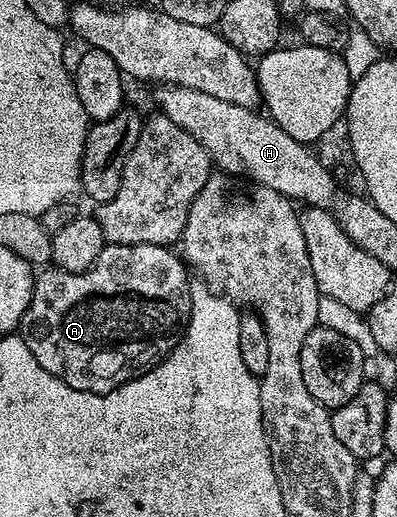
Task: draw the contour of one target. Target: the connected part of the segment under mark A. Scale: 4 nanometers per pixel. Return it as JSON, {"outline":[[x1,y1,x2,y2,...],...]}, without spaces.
{"outline":[[112,243,102,250,100,257,96,257,94,264,86,271,80,273,68,273,57,269,46,269,43,275,39,274,34,281,34,292,30,298,28,309,24,313,20,324,21,338,32,349,32,357,40,361,48,373,52,373,58,378,60,383,66,384,71,391,87,391,103,395,120,385,124,385,128,380,134,379,138,375,143,375,146,371,151,371,155,365,162,359,167,359,170,351,182,340,182,335,186,332,186,327,190,324,190,285,191,276,186,276,188,267,177,254,173,255,170,247,161,247,151,243,141,243,140,245,120,245]]}

